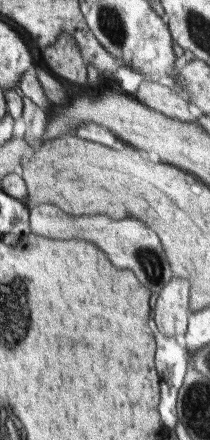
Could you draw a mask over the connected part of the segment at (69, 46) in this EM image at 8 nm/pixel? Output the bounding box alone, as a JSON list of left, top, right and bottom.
[42,32,88,86]

